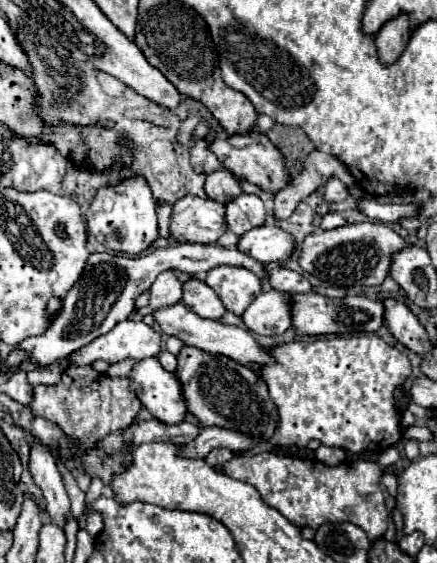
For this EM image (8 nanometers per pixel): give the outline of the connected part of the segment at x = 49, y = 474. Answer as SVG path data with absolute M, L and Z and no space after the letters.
M31 442L27 468L31 472L31 478L45 496L47 516L53 524L63 528L65 516L69 514L69 496L63 486L63 478L53 454L49 454L49 450L45 450L45 446L41 446L39 442Z

